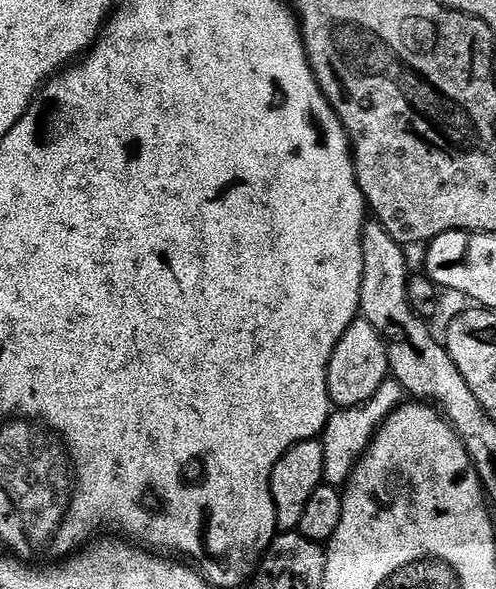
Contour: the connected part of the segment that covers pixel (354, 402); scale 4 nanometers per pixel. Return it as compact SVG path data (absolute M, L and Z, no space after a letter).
M357 318L343 331L343 337L335 343L331 359L327 361L327 392L332 405L340 409L366 405L379 392L383 379L388 379L387 348L383 339L367 320Z

